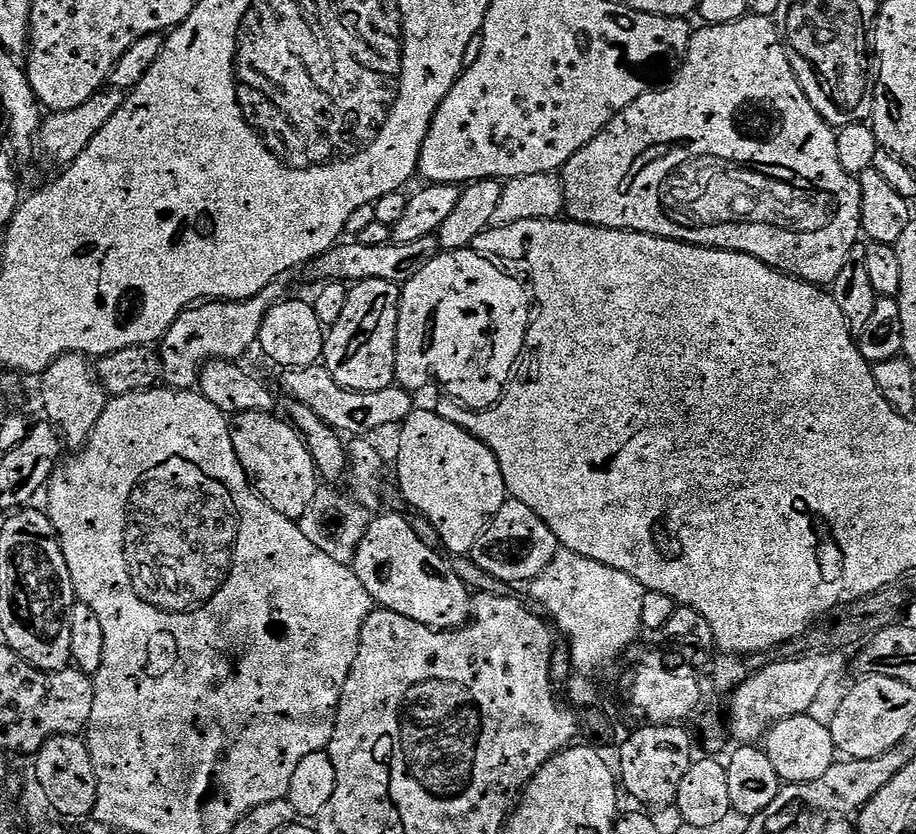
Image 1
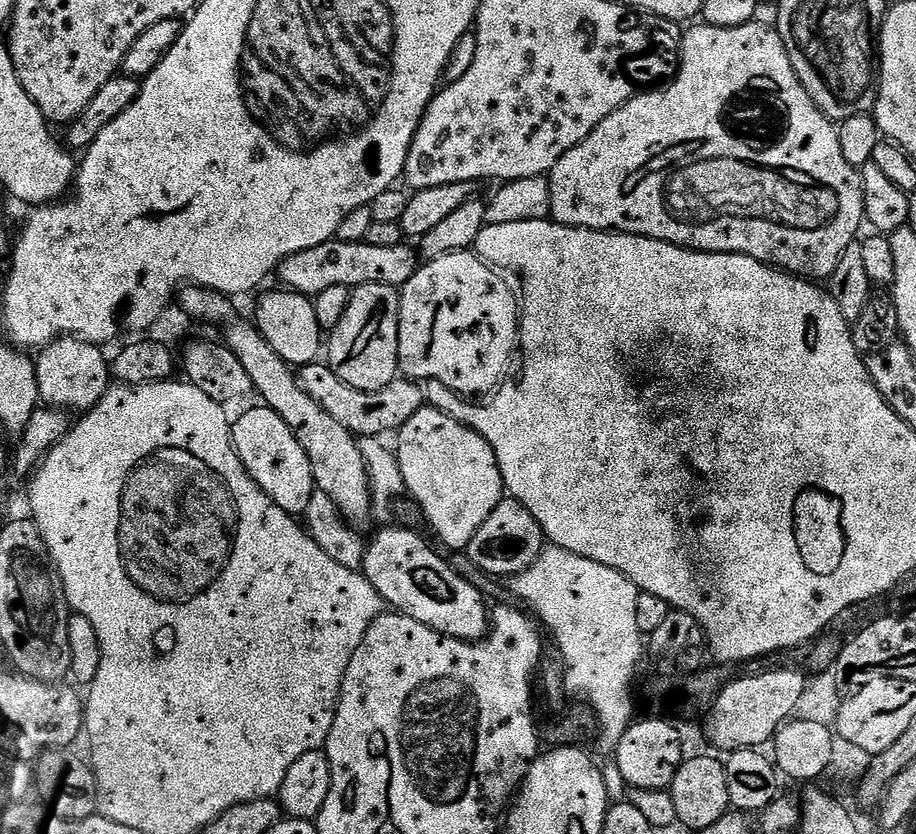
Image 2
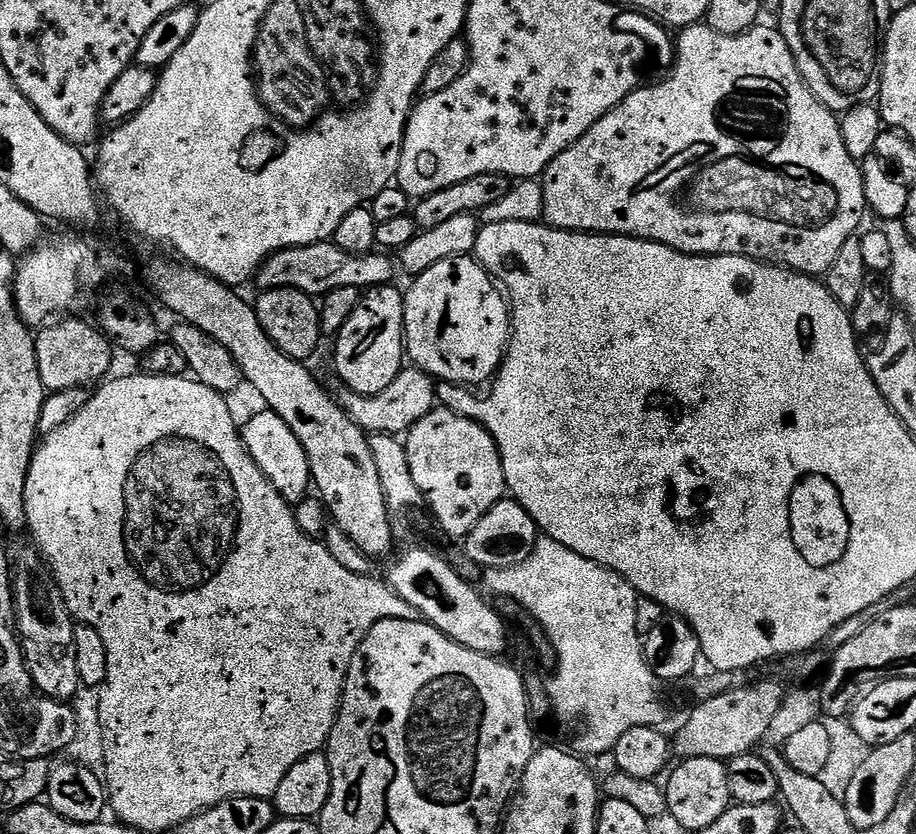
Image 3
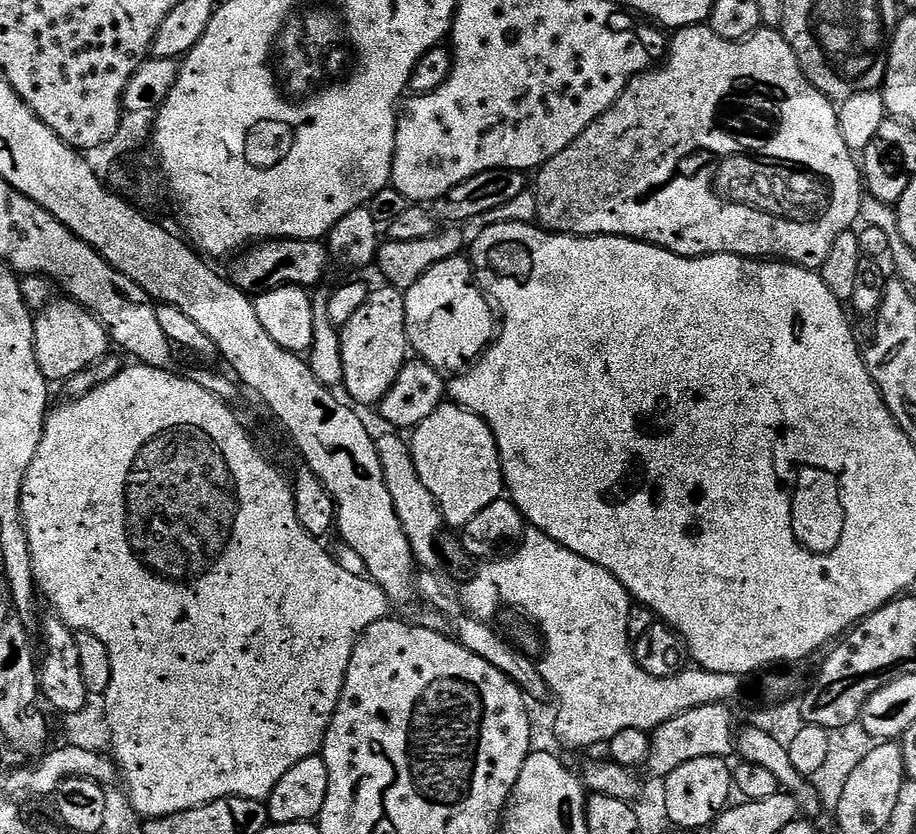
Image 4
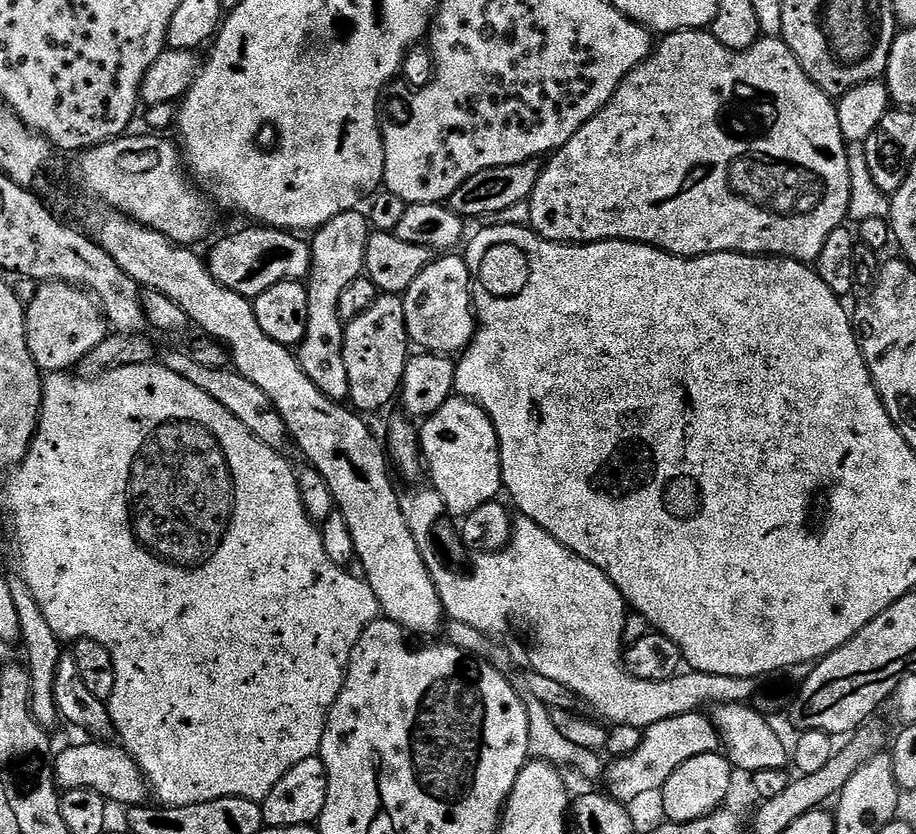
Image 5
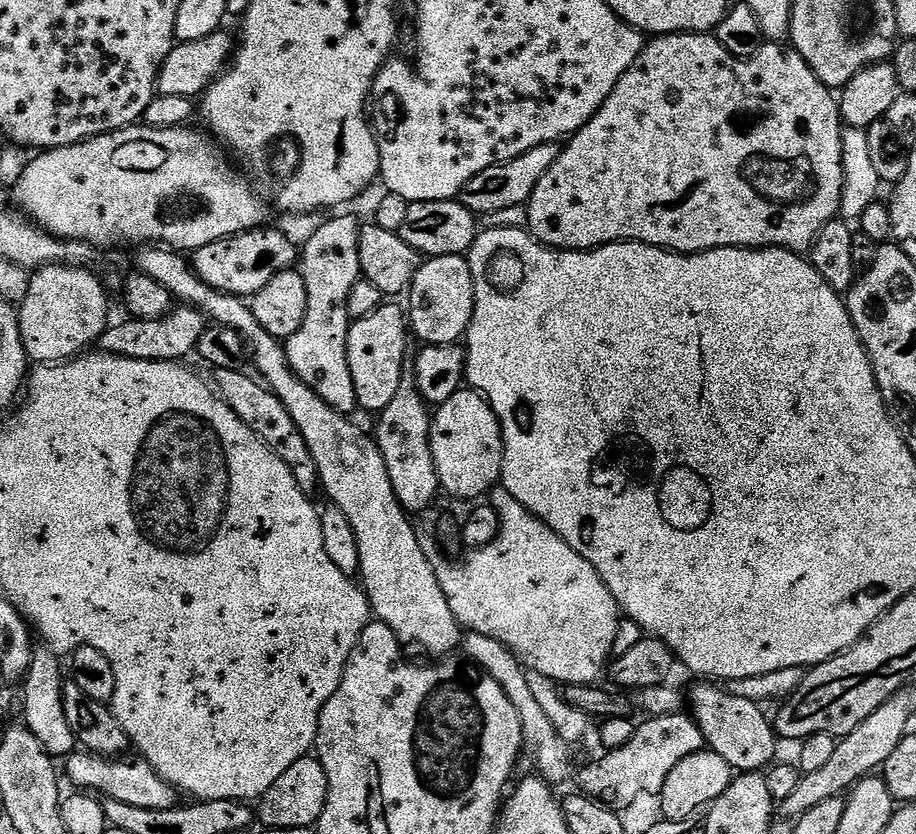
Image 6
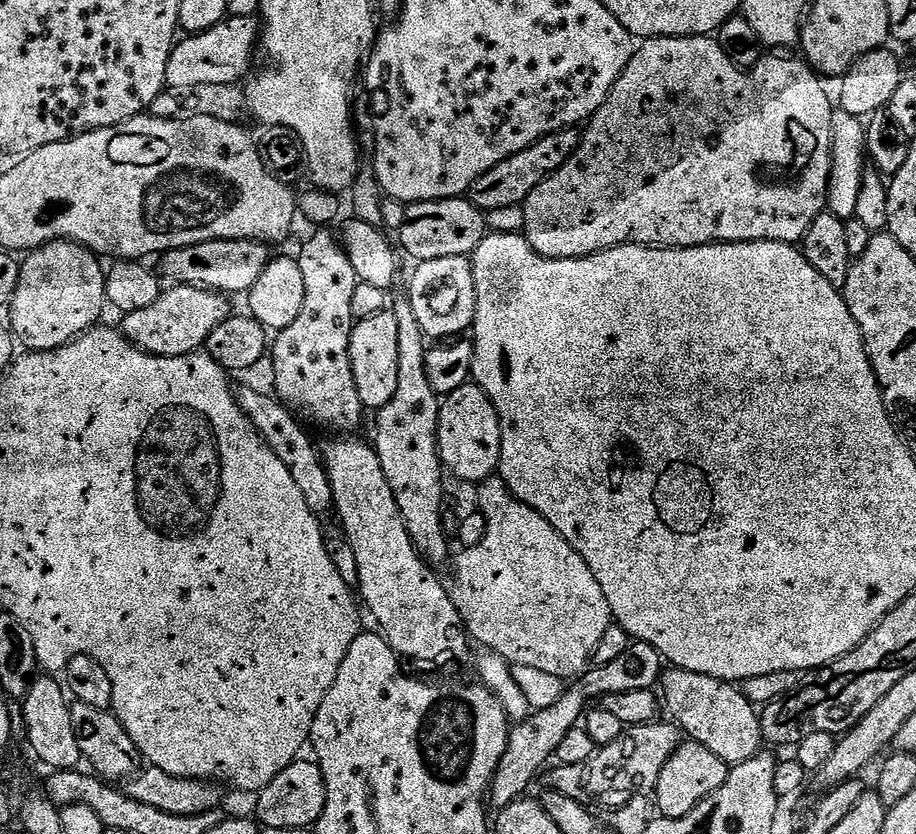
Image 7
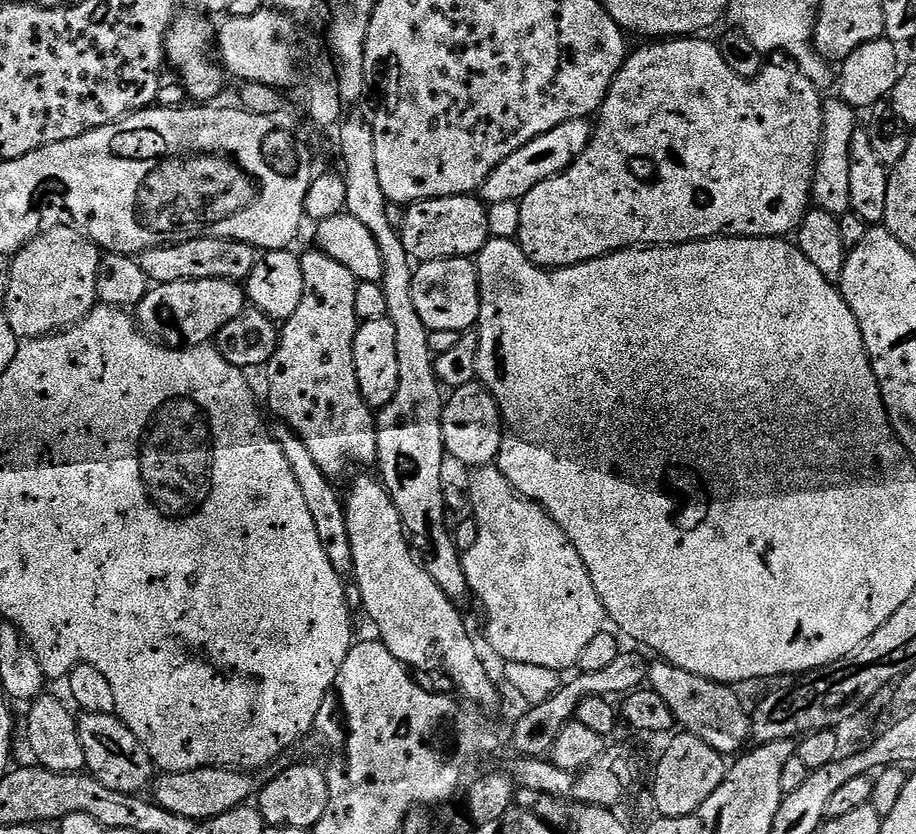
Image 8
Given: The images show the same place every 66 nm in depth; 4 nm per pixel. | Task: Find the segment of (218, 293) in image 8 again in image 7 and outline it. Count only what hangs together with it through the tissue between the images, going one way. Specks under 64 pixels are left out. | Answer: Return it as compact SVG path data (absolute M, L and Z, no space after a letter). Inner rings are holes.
M189 284L168 286L161 291L158 302L146 306L146 310L127 313L118 328L132 345L152 356L185 356L201 351L210 334L233 315L234 309L228 300L227 295L211 288L195 288Z

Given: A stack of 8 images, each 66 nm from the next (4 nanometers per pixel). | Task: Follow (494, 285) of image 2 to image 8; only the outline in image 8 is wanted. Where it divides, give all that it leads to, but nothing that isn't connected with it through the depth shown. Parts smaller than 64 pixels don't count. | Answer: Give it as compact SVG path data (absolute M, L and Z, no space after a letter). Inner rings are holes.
M455 256L449 260L423 261L412 273L412 293L418 318L422 318L429 333L463 334L480 319L480 283L471 259Z

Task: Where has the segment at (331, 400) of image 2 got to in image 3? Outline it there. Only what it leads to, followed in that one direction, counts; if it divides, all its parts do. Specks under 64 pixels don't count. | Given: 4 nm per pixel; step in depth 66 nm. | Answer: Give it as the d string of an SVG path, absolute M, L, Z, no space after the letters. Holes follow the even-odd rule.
M405 366L400 369L398 378L394 378L394 382L390 382L390 386L382 390L382 394L359 396L356 392L344 390L338 396L338 403L365 433L399 437L409 432L419 420L426 418L426 414L437 407L436 386L437 381L427 372L415 366Z

